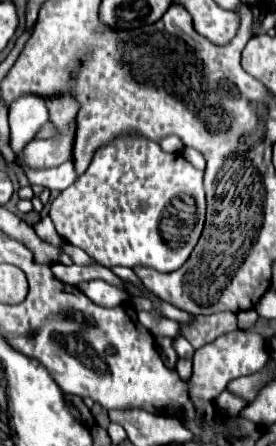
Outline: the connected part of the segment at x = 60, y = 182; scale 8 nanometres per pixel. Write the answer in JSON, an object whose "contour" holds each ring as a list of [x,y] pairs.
{"contour":[[[16,160],[16,164],[24,170],[30,184],[40,184],[40,186],[44,186],[48,190],[64,190],[78,178],[70,160],[56,166],[56,168],[44,168],[44,170],[28,168],[28,166],[20,164],[20,160]]]}

